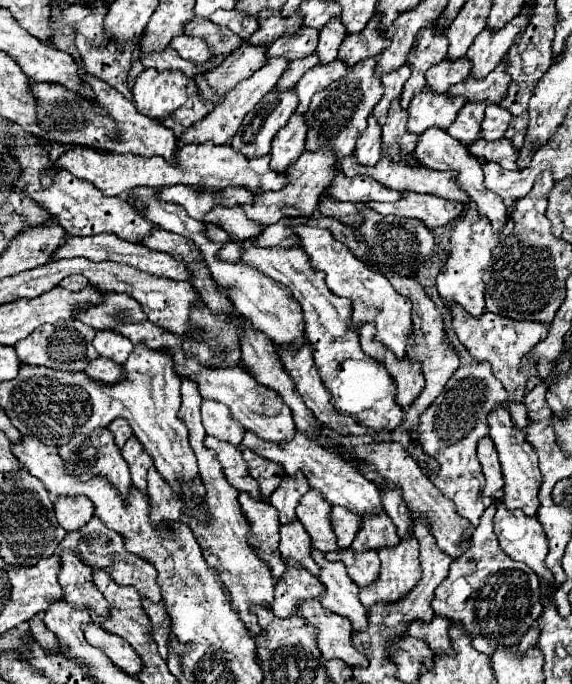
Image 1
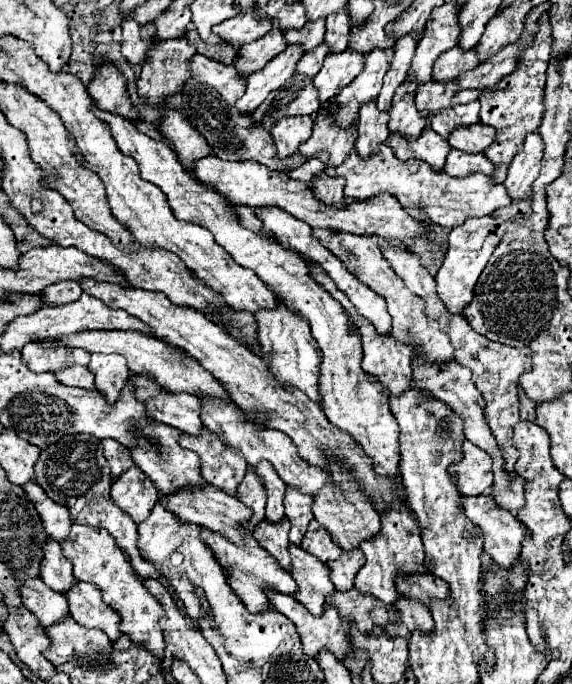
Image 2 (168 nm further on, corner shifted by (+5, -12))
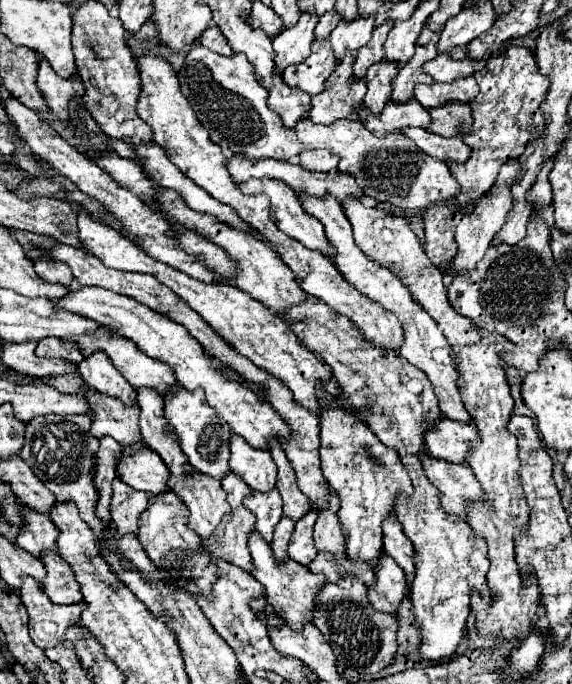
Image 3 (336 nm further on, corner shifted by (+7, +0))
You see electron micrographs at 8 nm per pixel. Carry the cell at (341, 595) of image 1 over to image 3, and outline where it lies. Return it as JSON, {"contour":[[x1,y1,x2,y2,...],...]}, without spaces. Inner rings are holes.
{"contour":[[282,516,282,520,278,522,276,530,274,530,274,540,272,540,272,552,276,562,286,562,288,560,288,544,290,544,290,536,292,536,292,528,294,522,288,516]]}

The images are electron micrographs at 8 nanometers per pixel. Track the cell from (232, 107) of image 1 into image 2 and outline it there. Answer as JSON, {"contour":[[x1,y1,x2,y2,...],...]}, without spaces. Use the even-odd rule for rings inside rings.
{"contour":[[290,44,284,52,274,56,262,70,252,72,248,76,246,94,236,102,236,108,240,112,254,112,270,92,274,92,294,74,302,54,304,48,300,44]]}

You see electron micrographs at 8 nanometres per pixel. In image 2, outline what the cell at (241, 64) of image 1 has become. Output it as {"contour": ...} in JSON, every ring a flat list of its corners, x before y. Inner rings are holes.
{"contour":[[278,20,272,22,272,30,254,42,248,42,242,46,242,50,238,52,238,60,234,62,234,66,244,74,252,74,256,70,262,70,264,64,268,64,278,52,286,50,286,40,284,40,284,30,280,30]]}

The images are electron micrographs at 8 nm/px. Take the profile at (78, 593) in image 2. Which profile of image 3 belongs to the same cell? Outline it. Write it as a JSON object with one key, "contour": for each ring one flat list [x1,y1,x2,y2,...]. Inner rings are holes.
{"contour":[[44,552,44,558,40,560,44,562,48,572,44,582,40,584,48,598,54,604,82,604,84,596,80,592,80,584,76,584,76,578,72,576,72,568,68,568,68,562,64,562,58,552]]}

